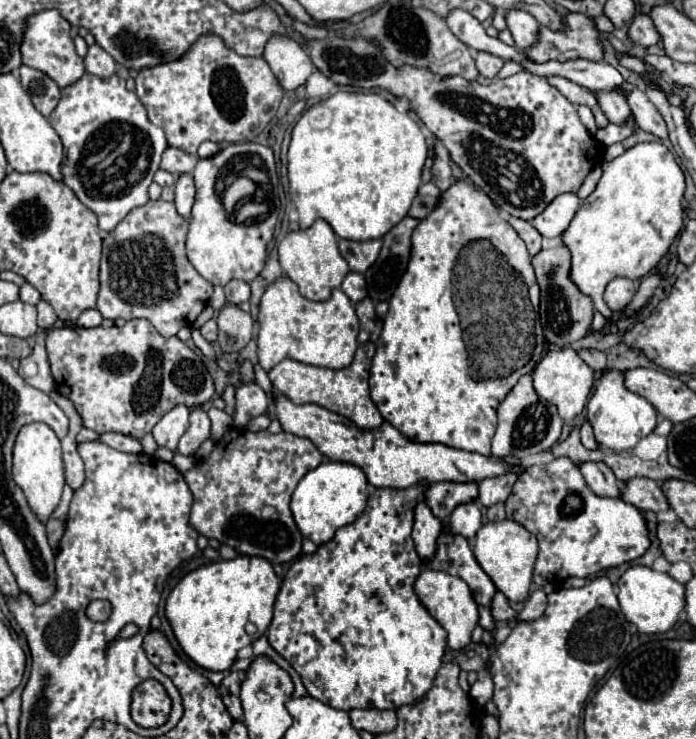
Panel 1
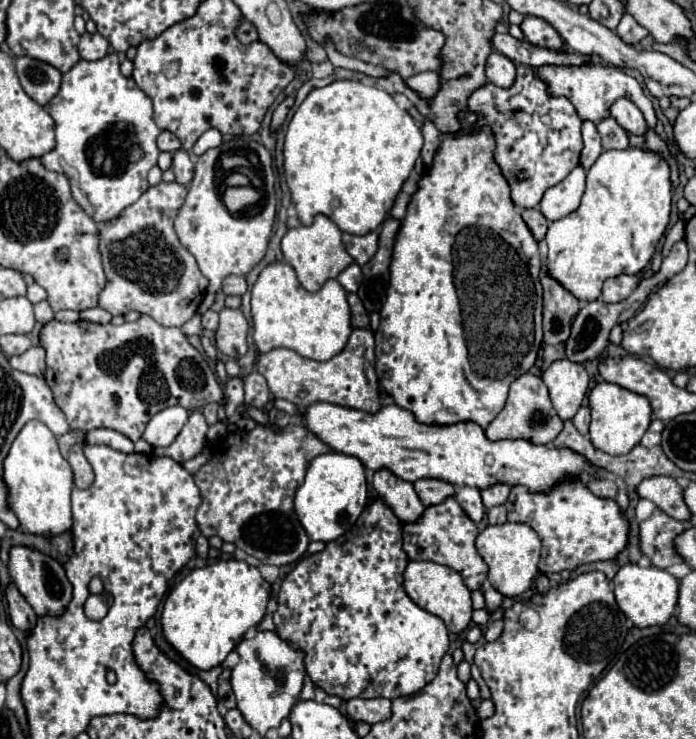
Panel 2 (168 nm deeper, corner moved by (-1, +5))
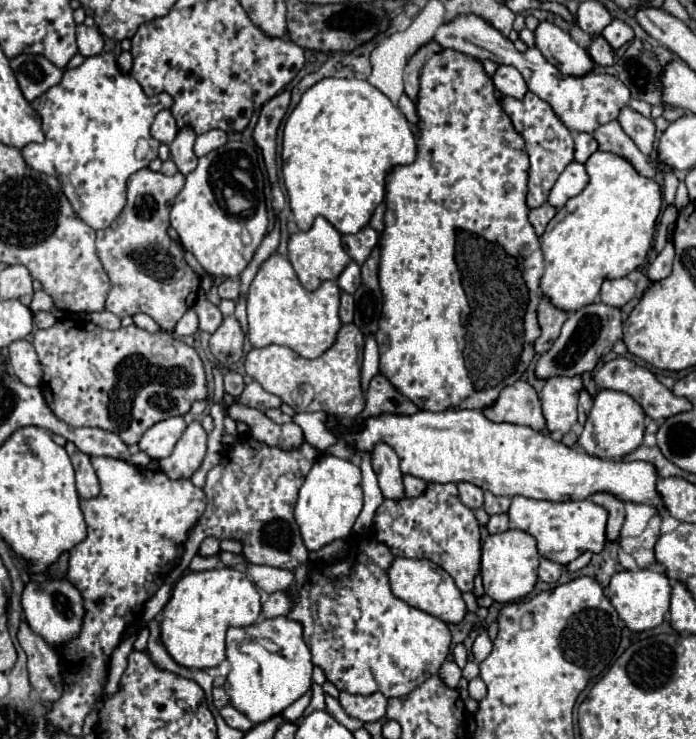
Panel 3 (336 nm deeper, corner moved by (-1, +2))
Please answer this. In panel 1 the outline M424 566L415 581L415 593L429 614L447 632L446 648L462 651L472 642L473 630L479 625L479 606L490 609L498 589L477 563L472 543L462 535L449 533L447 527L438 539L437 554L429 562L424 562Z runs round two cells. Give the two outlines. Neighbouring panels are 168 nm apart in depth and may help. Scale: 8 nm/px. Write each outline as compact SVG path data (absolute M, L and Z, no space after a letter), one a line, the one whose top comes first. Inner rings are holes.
M445 527L438 539L437 554L429 562L424 562L424 566L463 579L469 585L469 590L478 606L490 609L498 589L477 563L472 543L462 535L453 535Z
M424 567L414 588L419 601L447 632L446 648L462 651L467 647L472 642L473 630L479 625L479 606L469 590L469 585L458 576Z

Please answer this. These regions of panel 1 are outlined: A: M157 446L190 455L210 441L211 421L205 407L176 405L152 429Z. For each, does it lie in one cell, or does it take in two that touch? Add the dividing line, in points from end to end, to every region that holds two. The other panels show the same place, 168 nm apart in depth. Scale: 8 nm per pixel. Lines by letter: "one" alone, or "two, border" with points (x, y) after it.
A: two, border (190, 408), (188, 426), (180, 436), (176, 450)

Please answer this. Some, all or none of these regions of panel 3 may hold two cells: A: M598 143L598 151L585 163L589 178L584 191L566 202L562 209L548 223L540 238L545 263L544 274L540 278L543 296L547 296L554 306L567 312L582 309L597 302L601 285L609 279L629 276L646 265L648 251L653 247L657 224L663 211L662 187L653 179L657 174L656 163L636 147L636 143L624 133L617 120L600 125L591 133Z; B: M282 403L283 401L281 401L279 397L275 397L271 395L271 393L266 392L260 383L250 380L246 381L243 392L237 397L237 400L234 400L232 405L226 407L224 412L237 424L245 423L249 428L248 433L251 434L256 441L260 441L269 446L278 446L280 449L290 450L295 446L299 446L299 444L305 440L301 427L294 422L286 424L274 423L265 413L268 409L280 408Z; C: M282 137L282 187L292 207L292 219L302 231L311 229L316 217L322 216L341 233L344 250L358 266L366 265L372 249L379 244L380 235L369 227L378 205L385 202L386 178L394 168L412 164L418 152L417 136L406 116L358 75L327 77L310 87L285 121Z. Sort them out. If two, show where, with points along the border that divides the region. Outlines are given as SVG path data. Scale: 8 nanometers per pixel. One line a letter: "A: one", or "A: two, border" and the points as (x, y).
A: two, border (598, 150), (614, 152), (623, 156), (641, 174), (652, 178)
B: two, border (236, 400), (250, 406), (264, 411)
C: two, border (368, 226), (364, 226), (354, 233), (341, 234)

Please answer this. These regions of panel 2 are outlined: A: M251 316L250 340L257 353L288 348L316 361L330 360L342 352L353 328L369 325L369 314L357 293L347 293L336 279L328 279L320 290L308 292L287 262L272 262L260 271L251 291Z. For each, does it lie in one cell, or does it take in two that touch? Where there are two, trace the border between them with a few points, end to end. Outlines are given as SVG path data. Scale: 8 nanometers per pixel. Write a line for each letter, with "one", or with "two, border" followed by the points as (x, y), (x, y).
A: two, border (347, 293), (346, 300), (350, 312), (349, 322), (353, 327)

